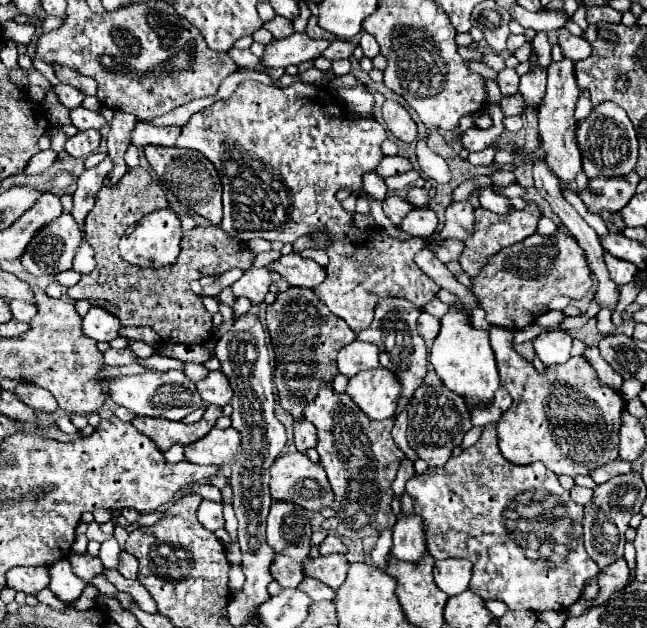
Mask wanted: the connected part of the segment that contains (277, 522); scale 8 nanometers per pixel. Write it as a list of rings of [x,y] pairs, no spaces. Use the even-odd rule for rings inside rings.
[[[275,503],[271,505],[269,517],[267,517],[267,545],[271,545],[275,553],[275,561],[271,563],[271,575],[281,587],[297,587],[305,573],[303,563],[311,557],[311,525],[305,515],[305,509],[293,503]]]

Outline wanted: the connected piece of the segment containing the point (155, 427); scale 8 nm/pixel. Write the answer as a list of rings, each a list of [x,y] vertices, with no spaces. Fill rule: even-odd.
[[[209,405],[205,415],[197,423],[191,423],[191,425],[153,417],[135,417],[131,423],[143,435],[151,437],[151,441],[155,441],[157,449],[167,451],[175,443],[187,445],[187,443],[199,441],[201,437],[205,437],[205,433],[209,433],[215,427],[219,417],[221,417],[221,409]]]

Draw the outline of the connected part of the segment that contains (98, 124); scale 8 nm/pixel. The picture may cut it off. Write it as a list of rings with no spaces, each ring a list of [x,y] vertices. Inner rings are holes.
[[[83,107],[71,109],[71,123],[73,123],[79,131],[101,129],[103,125],[107,125],[107,121],[101,117],[101,113],[97,113],[97,111],[87,111],[87,109],[83,109]]]

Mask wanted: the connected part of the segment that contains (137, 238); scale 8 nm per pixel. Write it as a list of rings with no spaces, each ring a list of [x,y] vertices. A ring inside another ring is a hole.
[[[167,207],[167,209],[159,209],[159,211],[143,215],[139,223],[129,227],[119,243],[119,251],[121,251],[121,257],[131,265],[161,269],[161,267],[173,265],[177,261],[177,255],[181,251],[181,247],[179,247],[181,237],[183,237],[183,233],[181,233],[179,217],[173,209]]]

